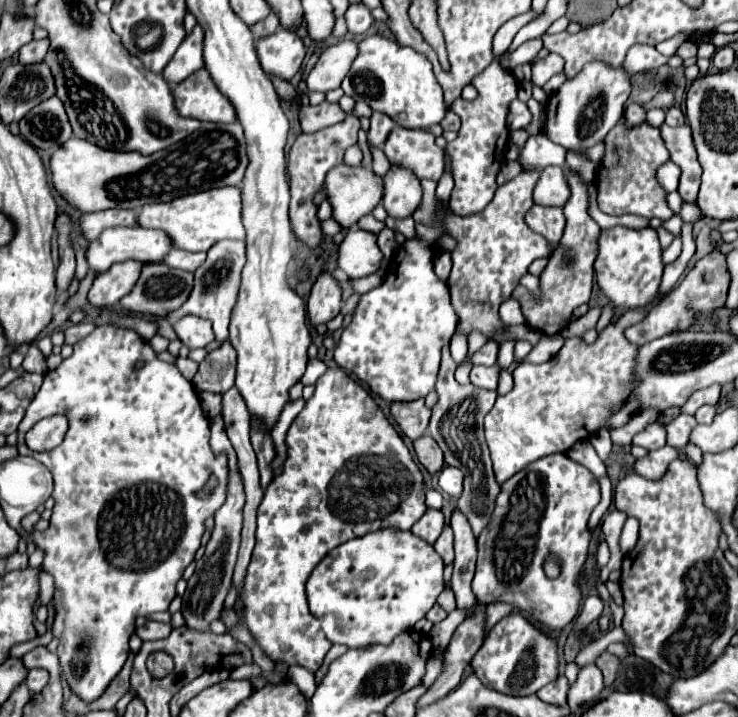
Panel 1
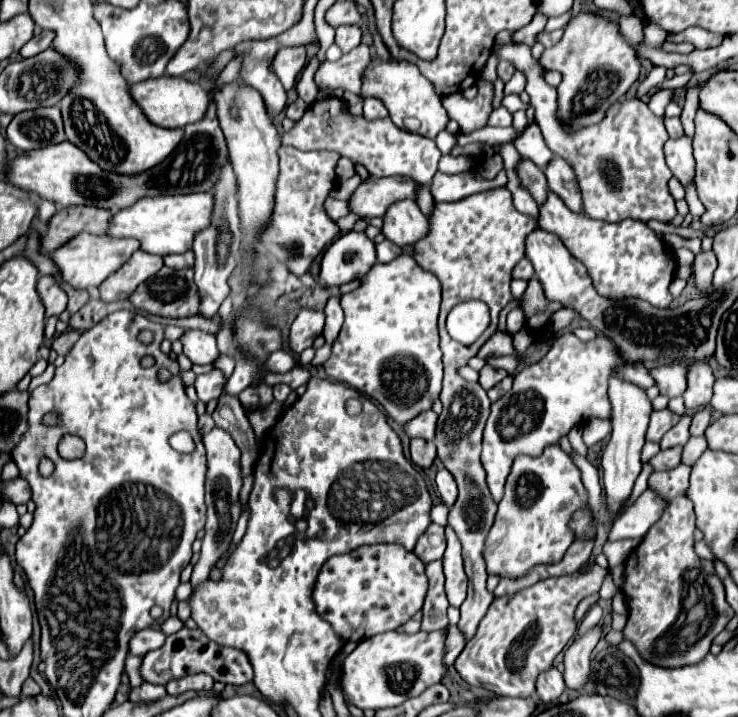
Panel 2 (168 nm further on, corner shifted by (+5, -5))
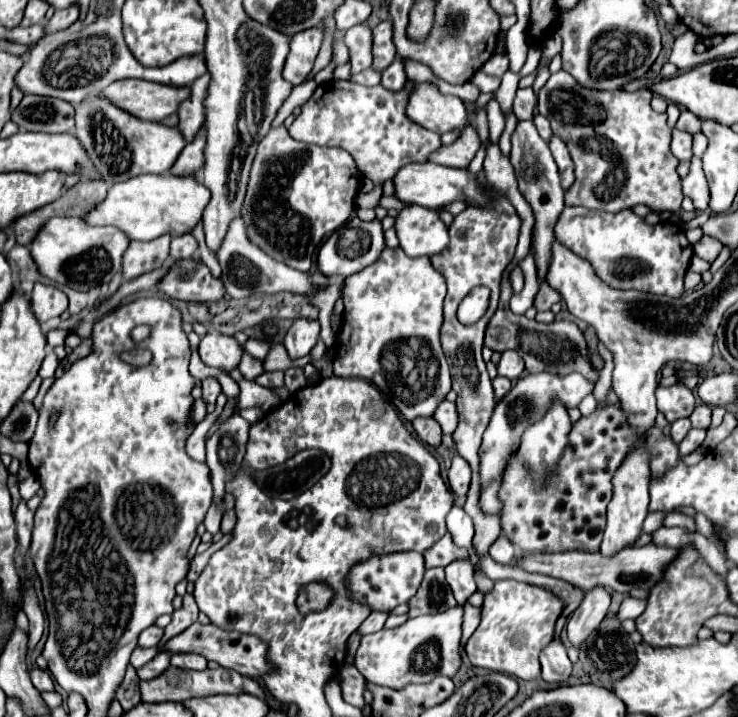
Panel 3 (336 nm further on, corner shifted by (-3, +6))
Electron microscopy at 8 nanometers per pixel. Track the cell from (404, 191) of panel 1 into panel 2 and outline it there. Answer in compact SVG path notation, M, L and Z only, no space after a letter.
M401 200L385 214L383 234L399 248L415 246L429 234L429 218L419 210L415 200Z

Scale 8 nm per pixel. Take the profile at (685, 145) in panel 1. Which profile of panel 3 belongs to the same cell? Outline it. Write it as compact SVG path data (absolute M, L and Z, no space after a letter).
M673 129L671 153L673 153L679 161L691 161L691 157L693 157L693 153L691 153L691 143L693 143L693 137L691 137L687 131Z

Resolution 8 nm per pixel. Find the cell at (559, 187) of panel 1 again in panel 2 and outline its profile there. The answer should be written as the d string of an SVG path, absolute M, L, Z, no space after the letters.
M549 192L545 208L541 208L539 226L541 230L555 234L567 250L587 266L593 286L601 296L637 296L659 308L667 308L671 304L673 296L669 294L669 284L677 268L675 256L673 250L663 244L663 240L645 222L631 218L613 224L605 220L591 220L585 214L571 212L557 196L553 196L553 192Z

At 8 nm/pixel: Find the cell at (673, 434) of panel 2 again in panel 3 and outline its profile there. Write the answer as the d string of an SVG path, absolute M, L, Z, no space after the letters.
M677 419L675 423L671 423L671 437L673 437L673 441L679 443L687 435L689 429L691 429L691 421L689 419Z

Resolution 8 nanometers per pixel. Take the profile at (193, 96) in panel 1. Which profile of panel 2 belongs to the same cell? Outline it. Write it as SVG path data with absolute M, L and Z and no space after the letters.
M161 76L161 80L147 80L141 84L133 84L129 88L129 96L141 108L145 118L161 128L183 128L185 124L197 122L201 120L209 104L207 90L201 84L193 84L191 80L175 76Z

